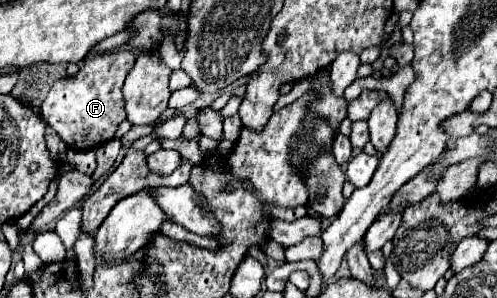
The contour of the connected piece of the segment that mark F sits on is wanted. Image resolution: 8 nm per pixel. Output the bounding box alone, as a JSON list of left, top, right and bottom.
[41,49,135,151]

